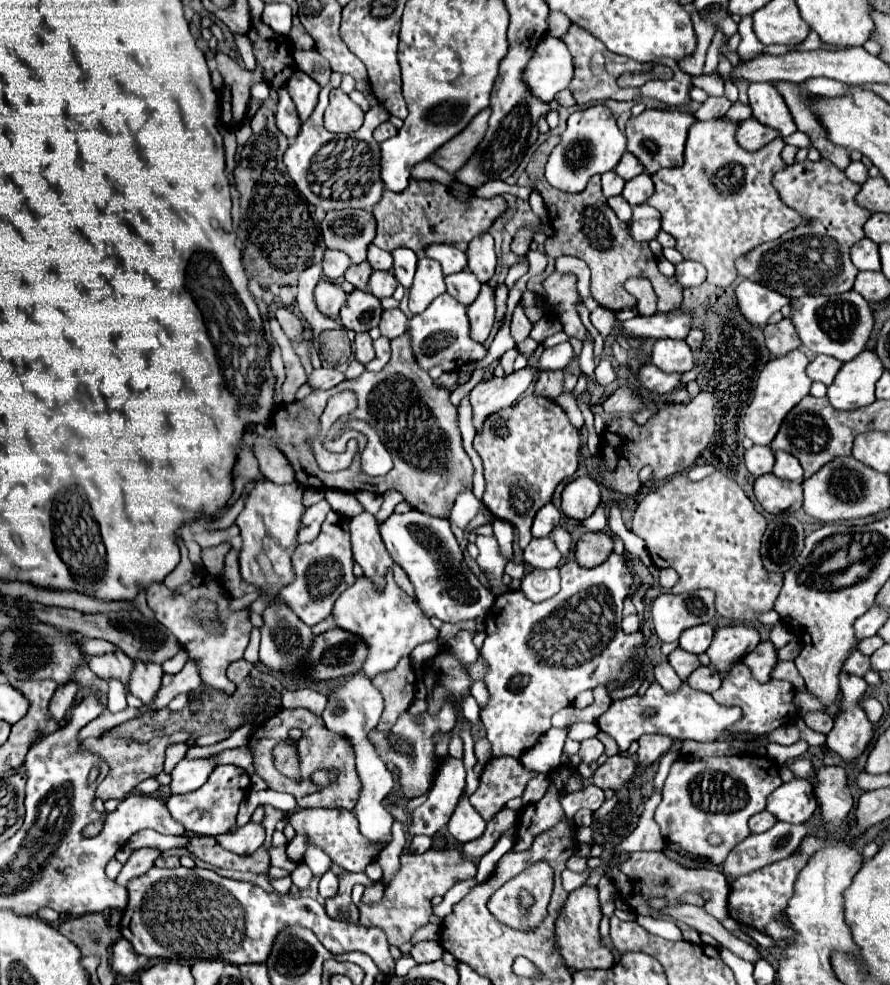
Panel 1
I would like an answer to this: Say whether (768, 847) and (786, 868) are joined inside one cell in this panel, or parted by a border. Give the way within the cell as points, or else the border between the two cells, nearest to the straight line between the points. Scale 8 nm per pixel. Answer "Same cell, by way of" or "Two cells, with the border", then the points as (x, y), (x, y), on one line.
Two cells, with the border (732, 882), (737, 877), (755, 872), (757, 869), (765, 867), (765, 865), (770, 865), (790, 857), (798, 850), (800, 842), (806, 836), (810, 836)

